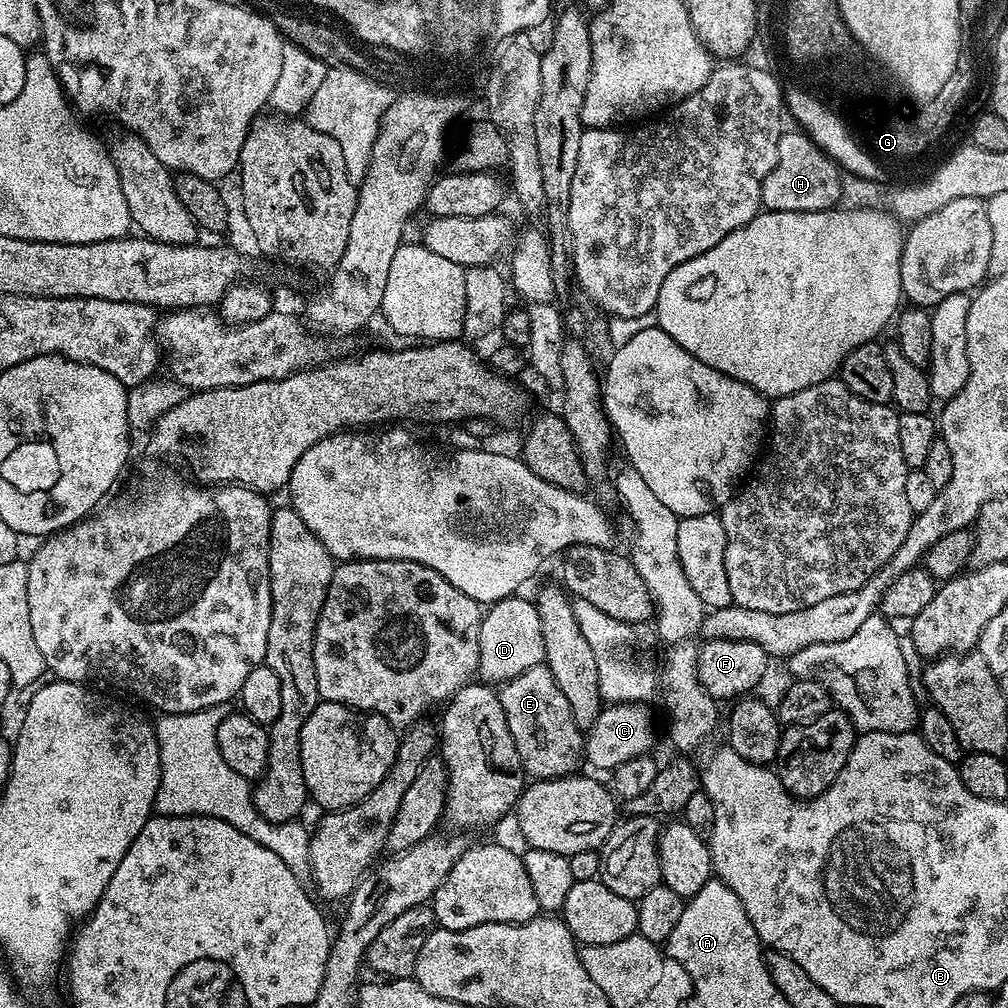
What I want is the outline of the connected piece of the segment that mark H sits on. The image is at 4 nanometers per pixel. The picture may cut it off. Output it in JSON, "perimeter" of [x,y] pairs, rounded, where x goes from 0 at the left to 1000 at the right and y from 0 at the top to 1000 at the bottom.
{"perimeter":[[[789,130],[774,132],[772,161],[768,161],[768,169],[764,169],[756,181],[755,203],[764,210],[819,210],[828,207],[834,201],[834,166],[801,132]]]}

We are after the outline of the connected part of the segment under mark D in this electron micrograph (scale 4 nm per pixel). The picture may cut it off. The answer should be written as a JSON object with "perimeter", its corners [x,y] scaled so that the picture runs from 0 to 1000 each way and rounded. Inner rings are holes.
{"perimeter":[[[509,589],[498,593],[493,599],[483,600],[476,613],[476,662],[477,672],[488,677],[503,677],[514,673],[526,661],[540,658],[540,634],[538,617],[534,617],[534,605],[520,589]]]}

